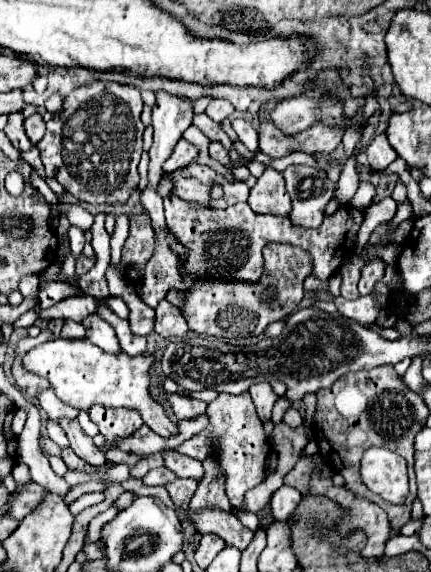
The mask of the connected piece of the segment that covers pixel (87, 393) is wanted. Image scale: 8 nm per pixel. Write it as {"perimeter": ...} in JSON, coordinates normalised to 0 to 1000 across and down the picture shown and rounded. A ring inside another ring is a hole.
{"perimeter":[[[130,591],[74,608],[51,626],[51,636],[65,650],[107,661],[135,699],[162,706],[176,717],[204,717],[213,706],[246,706],[255,713],[269,710],[316,713],[339,745],[348,745],[376,766],[399,766],[413,759],[413,745],[390,734],[381,713],[367,703],[357,703],[343,689],[343,643],[353,629],[357,626],[343,619],[325,619],[311,626],[297,622],[292,615],[251,619],[200,591],[195,594]]]}

